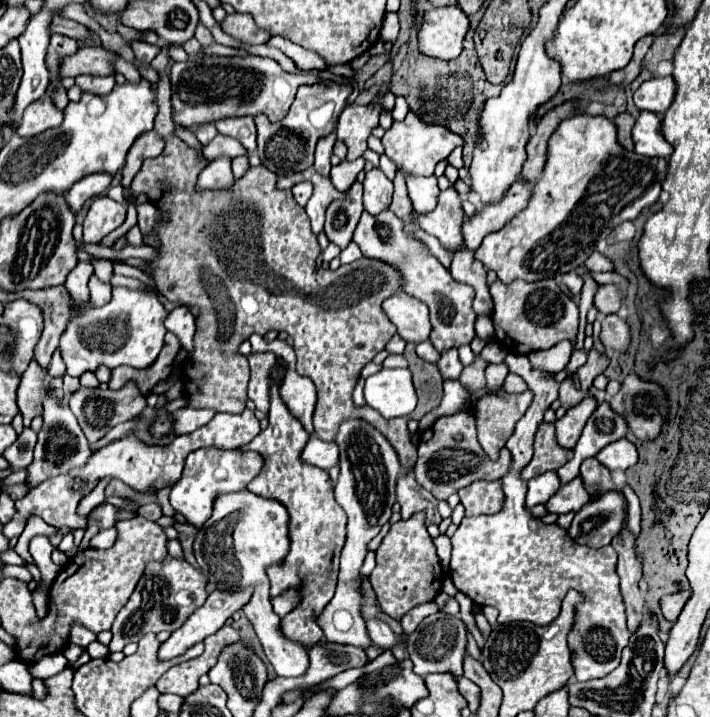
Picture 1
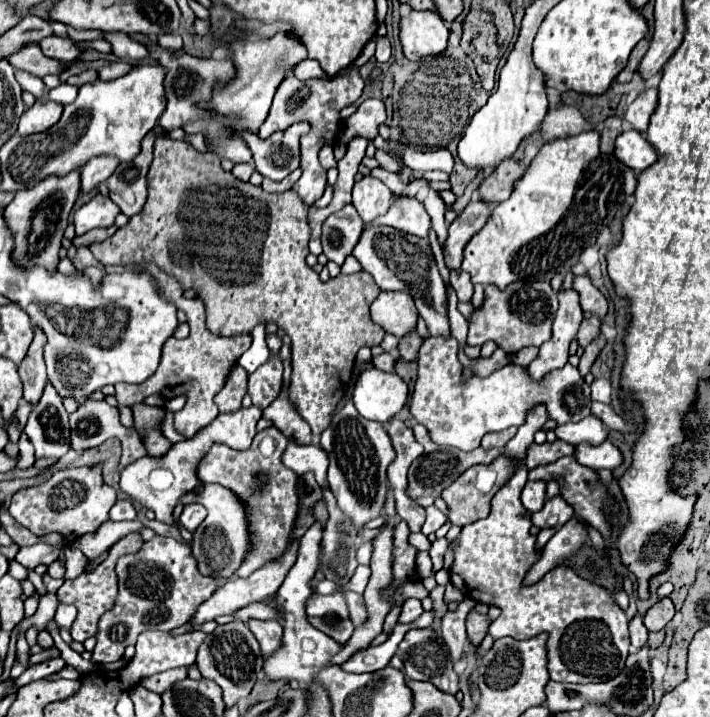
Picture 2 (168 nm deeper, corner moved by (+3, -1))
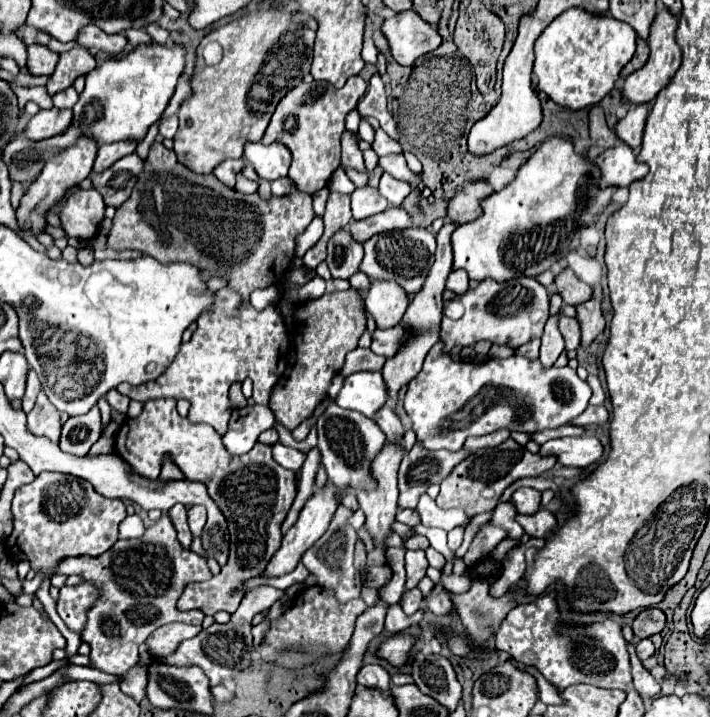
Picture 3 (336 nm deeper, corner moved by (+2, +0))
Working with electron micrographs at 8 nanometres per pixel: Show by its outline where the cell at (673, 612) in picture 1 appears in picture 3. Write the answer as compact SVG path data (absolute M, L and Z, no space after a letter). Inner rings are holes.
M647 608L633 620L633 634L637 638L649 638L665 628L665 614L659 608Z

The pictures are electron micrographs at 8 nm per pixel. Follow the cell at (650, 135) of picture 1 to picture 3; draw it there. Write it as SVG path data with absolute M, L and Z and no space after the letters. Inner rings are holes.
M623 140L605 150L595 164L601 168L603 186L629 186L633 180L639 180L649 172L649 166L637 162L633 148Z

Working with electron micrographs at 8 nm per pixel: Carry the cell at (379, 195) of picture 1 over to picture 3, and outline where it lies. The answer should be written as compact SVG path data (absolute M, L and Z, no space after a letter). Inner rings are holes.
M373 186L357 188L351 194L351 210L353 210L353 218L355 220L365 220L365 218L369 218L373 214L379 214L387 206L389 206L389 202Z

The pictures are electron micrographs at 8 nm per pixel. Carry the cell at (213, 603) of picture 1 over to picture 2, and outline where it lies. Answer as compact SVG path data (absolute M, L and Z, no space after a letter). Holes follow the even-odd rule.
M292 541L292 545L288 545L288 549L280 557L268 561L262 569L256 569L250 577L246 577L246 579L228 579L220 589L216 589L216 593L208 601L204 601L204 605L198 607L198 611L196 611L196 615L190 623L204 623L204 621L212 621L218 615L232 615L234 611L238 611L240 607L244 607L248 603L264 601L266 597L274 595L276 589L280 589L284 577L288 575L288 569L292 569L292 565L296 563L296 553L298 553L298 547L300 547L298 543L300 541Z

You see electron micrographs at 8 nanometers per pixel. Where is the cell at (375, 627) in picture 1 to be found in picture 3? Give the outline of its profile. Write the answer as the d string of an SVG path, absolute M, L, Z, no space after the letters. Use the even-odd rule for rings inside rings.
M339 504L333 518L331 518L331 524L329 524L327 532L301 558L305 568L317 576L317 584L321 588L331 590L341 604L345 604L349 600L355 600L355 598L361 598L361 588L363 588L359 572L353 566L357 530L349 524L351 516L353 516L353 512L349 508L345 508L343 504Z

